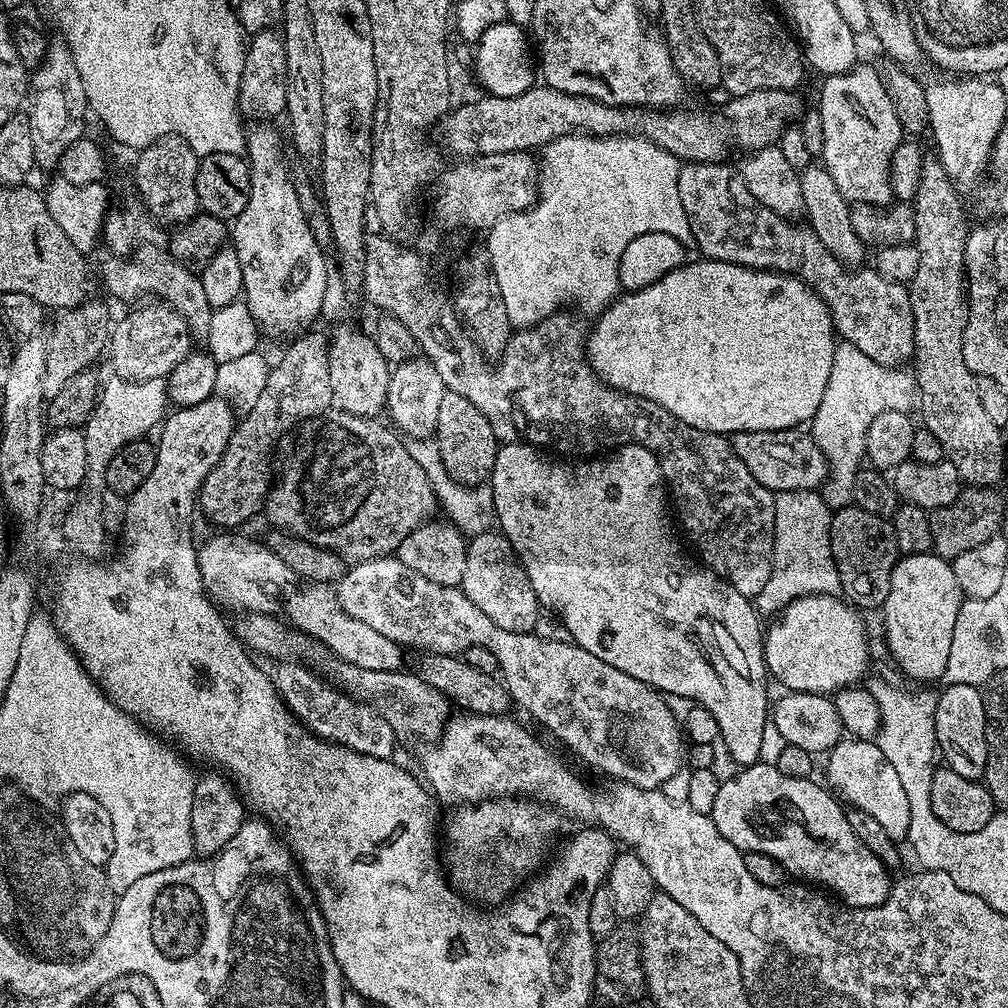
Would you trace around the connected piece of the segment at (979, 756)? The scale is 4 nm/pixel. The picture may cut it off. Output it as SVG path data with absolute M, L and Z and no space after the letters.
M948 684L945 687L945 692L942 691L936 697L936 713L934 714L934 726L936 727L936 747L939 755L942 757L943 763L947 767L952 768L958 774L962 774L962 778L967 780L979 781L986 770L986 758L988 757L988 747L986 746L986 710L984 709L984 697L981 689L975 684Z

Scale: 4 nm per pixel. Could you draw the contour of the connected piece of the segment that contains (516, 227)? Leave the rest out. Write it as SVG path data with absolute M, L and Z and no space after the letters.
M573 134L544 145L538 156L540 187L536 203L524 212L503 216L486 232L486 251L513 329L535 328L547 316L553 316L572 303L595 310L607 308L622 292L618 278L622 253L640 234L670 234L670 238L691 245L690 222L678 194L680 165L681 161L662 150L662 146L654 146L654 142L631 134Z

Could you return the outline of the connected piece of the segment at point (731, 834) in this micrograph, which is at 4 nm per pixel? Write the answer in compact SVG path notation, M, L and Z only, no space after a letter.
M748 766L741 771L744 772L741 776L732 776L728 781L723 781L722 790L718 798L714 798L710 813L714 826L718 826L718 834L722 834L726 842L743 853L770 854L770 858L781 864L785 873L792 875L793 872L809 885L819 886L829 893L837 892L832 894L850 908L873 908L886 902L888 893L892 891L893 877L888 877L891 876L889 869L878 857L870 854L870 850L858 842L858 834L850 830L845 805L823 783L815 784L815 779L795 780L779 774L760 776L759 770L759 767Z

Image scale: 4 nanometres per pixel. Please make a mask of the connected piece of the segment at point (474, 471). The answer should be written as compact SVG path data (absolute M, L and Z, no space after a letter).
M445 391L438 409L434 439L446 470L458 483L475 486L491 477L498 447L496 435L494 430L490 430L490 422L486 422L486 414L482 414L482 410L468 399L462 398L462 394Z

